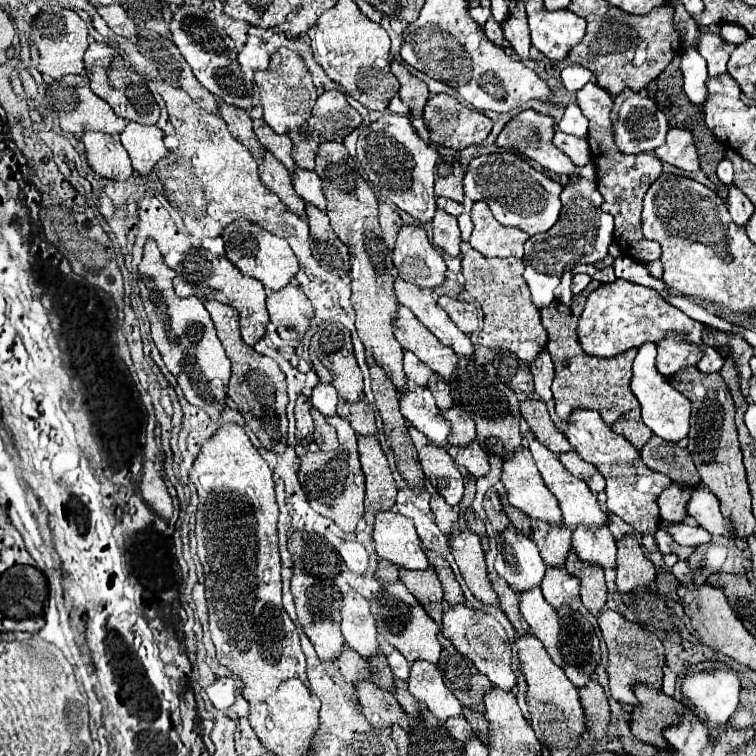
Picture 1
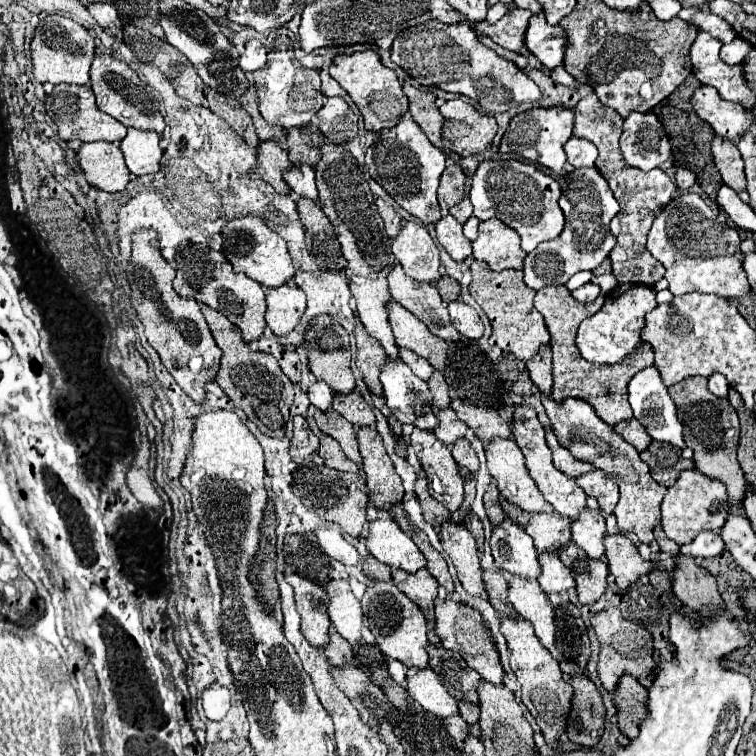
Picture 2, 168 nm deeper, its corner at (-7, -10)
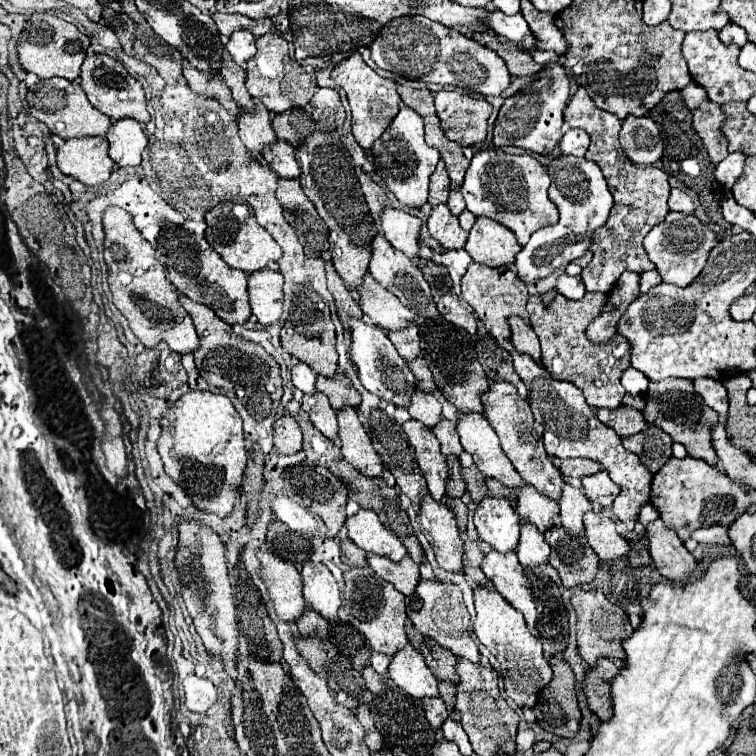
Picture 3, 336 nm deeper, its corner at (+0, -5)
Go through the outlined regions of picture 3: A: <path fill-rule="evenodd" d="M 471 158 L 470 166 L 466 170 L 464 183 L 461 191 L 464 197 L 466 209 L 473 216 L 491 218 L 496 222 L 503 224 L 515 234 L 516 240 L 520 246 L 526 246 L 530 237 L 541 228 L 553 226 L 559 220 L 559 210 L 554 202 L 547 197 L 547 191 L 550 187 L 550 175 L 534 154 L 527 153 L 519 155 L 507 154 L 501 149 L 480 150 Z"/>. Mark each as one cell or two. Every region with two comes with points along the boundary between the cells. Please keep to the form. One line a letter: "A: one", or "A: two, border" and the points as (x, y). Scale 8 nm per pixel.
A: one

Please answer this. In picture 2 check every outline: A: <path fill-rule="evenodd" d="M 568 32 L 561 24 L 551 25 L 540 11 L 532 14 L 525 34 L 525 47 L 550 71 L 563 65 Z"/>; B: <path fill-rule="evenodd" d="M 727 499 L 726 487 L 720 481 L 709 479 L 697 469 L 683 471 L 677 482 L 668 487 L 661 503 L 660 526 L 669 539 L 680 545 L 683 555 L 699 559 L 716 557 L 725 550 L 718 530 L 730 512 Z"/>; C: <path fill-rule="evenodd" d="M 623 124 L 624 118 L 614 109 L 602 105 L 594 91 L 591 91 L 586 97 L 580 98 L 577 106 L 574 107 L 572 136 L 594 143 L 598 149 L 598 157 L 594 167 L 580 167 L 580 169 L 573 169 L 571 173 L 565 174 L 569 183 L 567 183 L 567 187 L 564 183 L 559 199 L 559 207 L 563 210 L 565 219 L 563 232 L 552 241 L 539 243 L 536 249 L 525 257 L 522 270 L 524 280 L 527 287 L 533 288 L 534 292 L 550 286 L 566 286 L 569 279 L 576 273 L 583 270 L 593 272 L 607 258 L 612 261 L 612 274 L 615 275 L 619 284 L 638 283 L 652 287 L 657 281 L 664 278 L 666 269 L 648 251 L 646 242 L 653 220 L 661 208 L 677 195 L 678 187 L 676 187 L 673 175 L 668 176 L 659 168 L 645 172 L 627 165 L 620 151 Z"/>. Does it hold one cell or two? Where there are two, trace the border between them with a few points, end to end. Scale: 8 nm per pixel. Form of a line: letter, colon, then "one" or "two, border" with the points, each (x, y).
A: one
B: two, border (717, 531), (701, 531), (689, 542), (680, 546)
C: two, border (596, 166), (619, 205), (619, 210), (609, 222), (609, 230), (616, 238), (609, 257)

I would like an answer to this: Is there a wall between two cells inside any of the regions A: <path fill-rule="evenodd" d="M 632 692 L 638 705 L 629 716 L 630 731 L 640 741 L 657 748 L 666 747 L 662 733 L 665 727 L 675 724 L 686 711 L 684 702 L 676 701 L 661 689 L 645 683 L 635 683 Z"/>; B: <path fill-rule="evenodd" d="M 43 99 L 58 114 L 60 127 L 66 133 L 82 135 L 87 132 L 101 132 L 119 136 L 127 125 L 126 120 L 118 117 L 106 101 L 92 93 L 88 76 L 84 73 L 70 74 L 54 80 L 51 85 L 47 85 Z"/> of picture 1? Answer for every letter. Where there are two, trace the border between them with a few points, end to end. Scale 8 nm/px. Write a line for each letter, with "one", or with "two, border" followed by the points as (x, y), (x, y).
A: one
B: one

